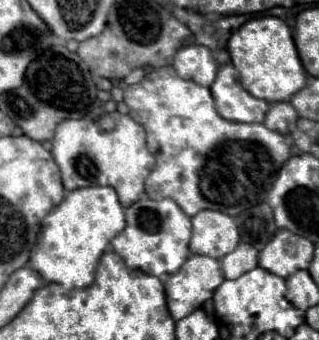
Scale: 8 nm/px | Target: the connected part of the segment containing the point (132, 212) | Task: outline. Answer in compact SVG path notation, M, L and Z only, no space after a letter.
M142 197L126 209L126 229L112 239L112 249L126 261L130 269L140 269L156 277L172 275L190 255L190 231L190 217L172 199L154 201Z

